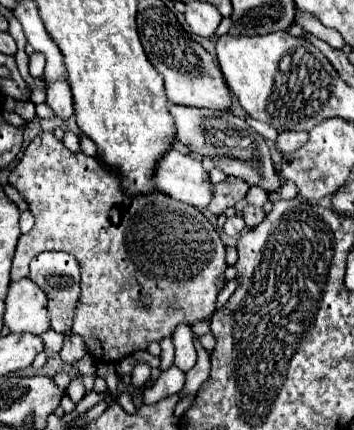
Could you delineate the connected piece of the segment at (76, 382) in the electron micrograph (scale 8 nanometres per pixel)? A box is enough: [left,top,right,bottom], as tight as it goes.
[68,379,84,405]

